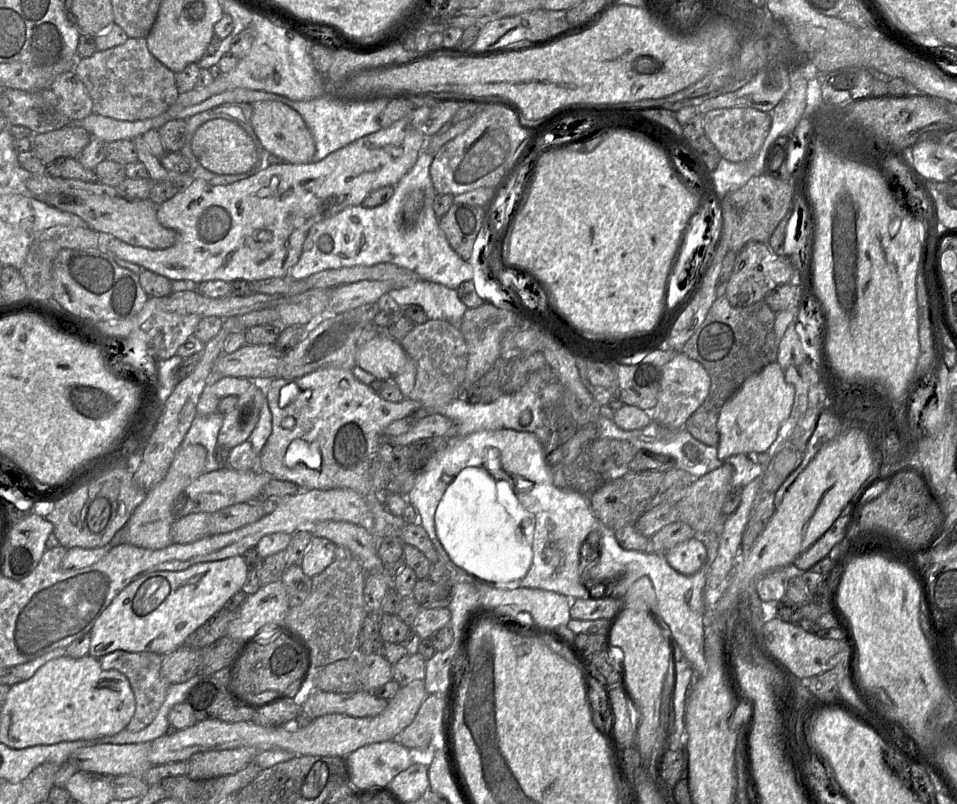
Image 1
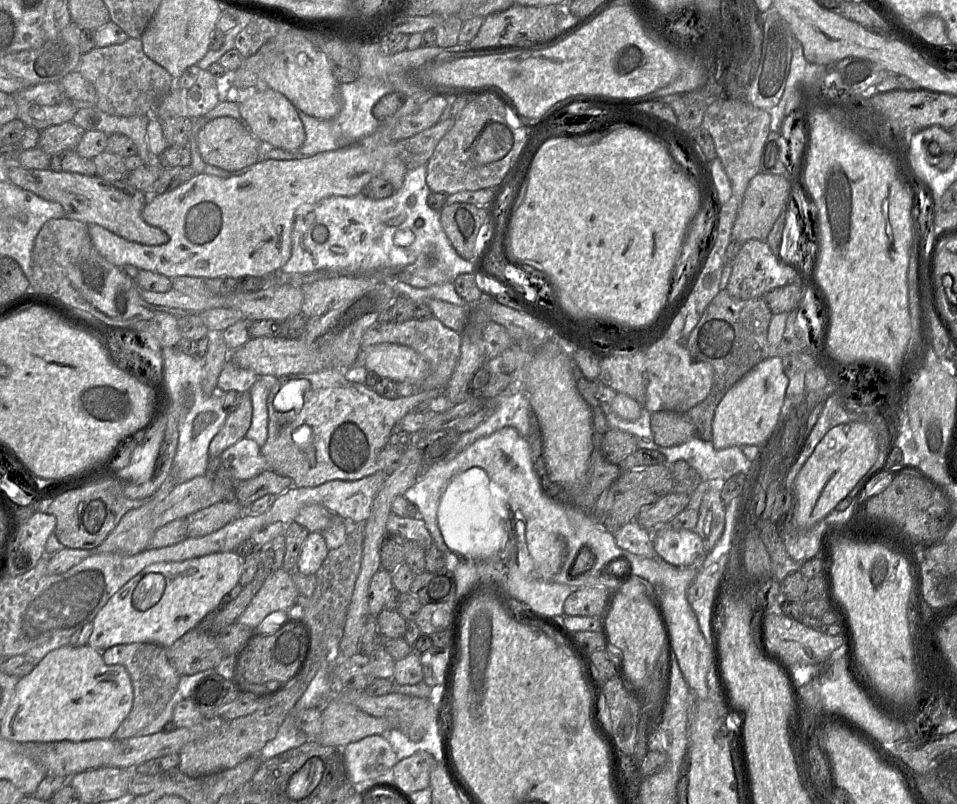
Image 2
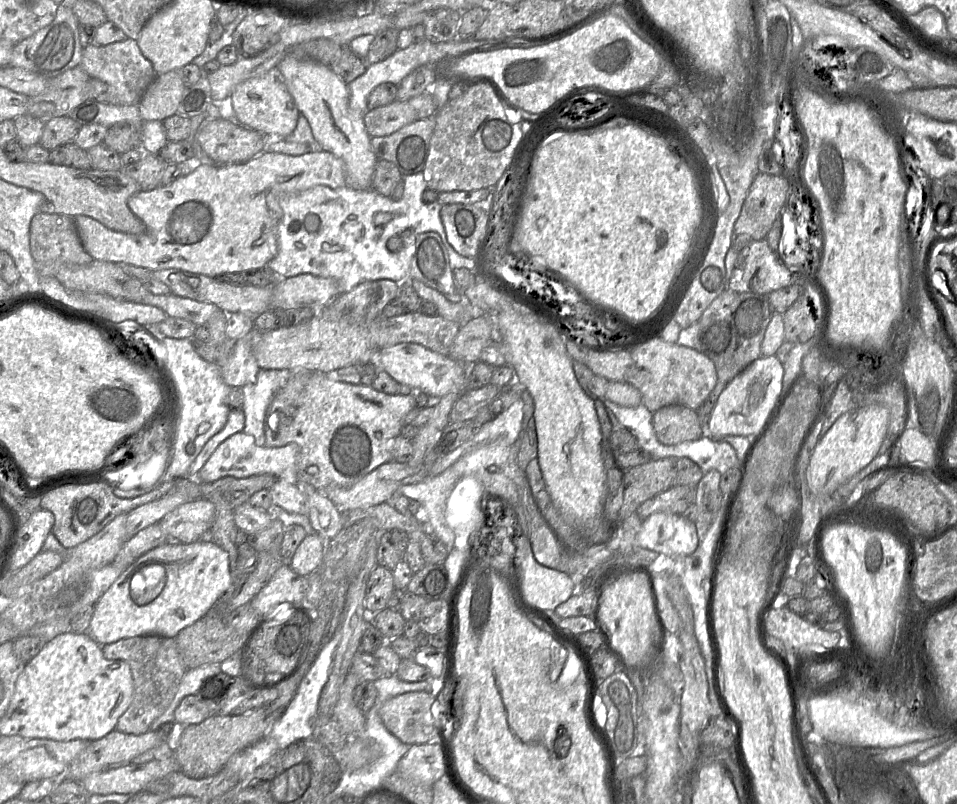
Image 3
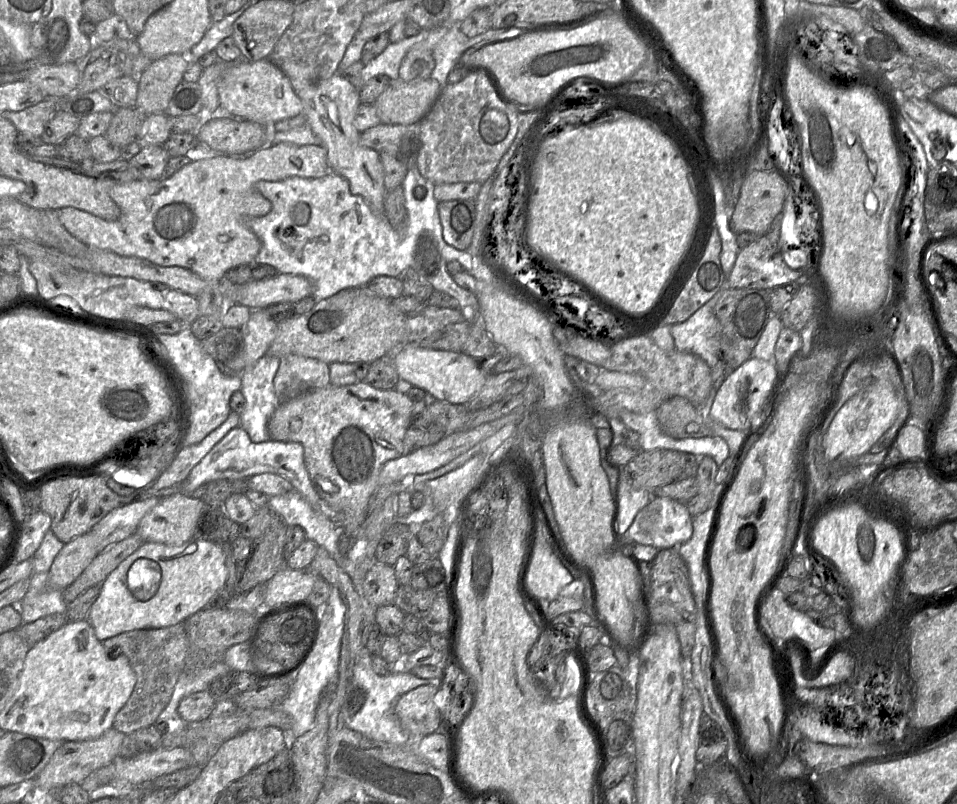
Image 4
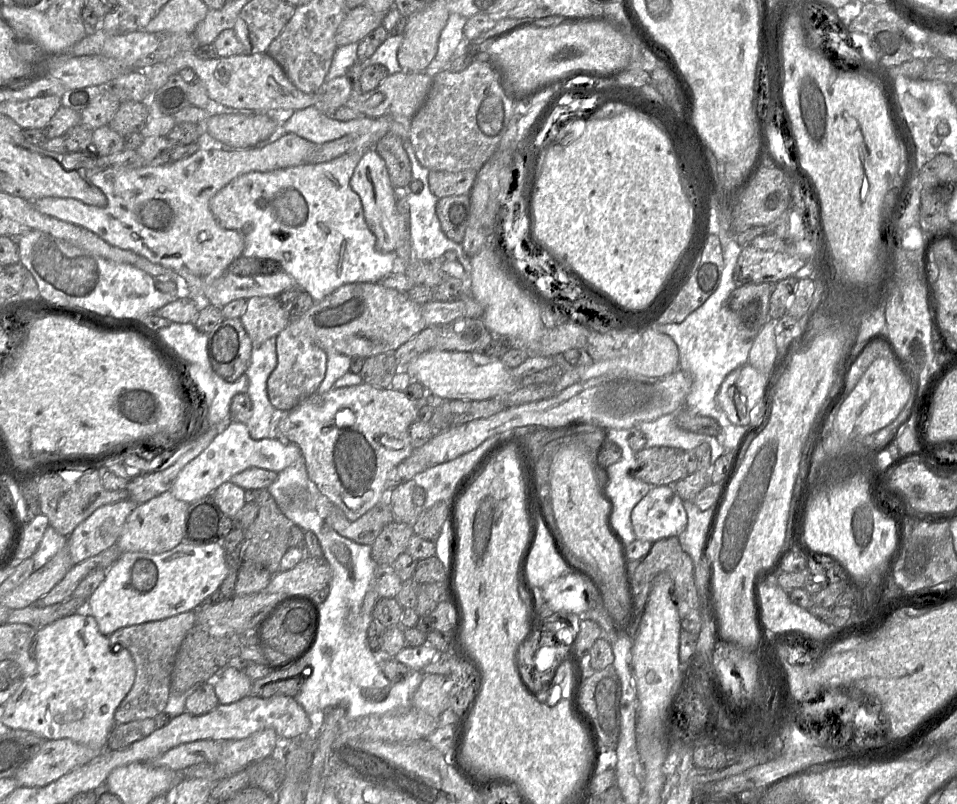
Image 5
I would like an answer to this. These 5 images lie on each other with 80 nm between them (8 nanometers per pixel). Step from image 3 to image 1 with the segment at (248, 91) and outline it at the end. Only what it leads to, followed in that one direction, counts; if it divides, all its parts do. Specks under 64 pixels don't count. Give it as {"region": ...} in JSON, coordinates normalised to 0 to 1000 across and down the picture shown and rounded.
{"region":[[[272,126],[263,131],[261,152],[273,183],[298,203],[319,204],[327,200],[329,175],[315,143],[290,126]]]}

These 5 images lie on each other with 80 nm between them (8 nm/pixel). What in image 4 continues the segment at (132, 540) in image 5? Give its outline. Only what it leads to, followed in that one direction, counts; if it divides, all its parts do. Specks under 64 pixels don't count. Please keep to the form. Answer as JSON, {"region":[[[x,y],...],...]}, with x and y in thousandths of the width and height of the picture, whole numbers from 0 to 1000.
{"region":[[[188,612],[170,619],[146,648],[142,664],[150,674],[190,678],[202,670],[213,623]]]}

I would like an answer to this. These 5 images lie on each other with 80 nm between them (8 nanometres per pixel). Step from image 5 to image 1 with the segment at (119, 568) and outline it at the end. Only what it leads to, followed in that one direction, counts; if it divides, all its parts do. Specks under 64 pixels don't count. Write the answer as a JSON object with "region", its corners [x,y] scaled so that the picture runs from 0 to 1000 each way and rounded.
{"region":[[[254,692],[211,699],[190,710],[162,710],[141,719],[106,762],[94,786],[93,815],[104,820],[121,808],[160,811],[172,815],[189,805],[194,794],[228,764],[246,738],[253,734],[258,720],[259,703]]]}

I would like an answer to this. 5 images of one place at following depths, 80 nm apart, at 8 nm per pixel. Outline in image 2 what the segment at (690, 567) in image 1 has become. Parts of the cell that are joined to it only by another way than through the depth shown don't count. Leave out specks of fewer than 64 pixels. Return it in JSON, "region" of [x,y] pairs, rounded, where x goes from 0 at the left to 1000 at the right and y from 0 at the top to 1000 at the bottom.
{"region":[[[690,655],[680,665],[687,693],[708,705],[722,703],[735,685],[735,674],[725,659]]]}

